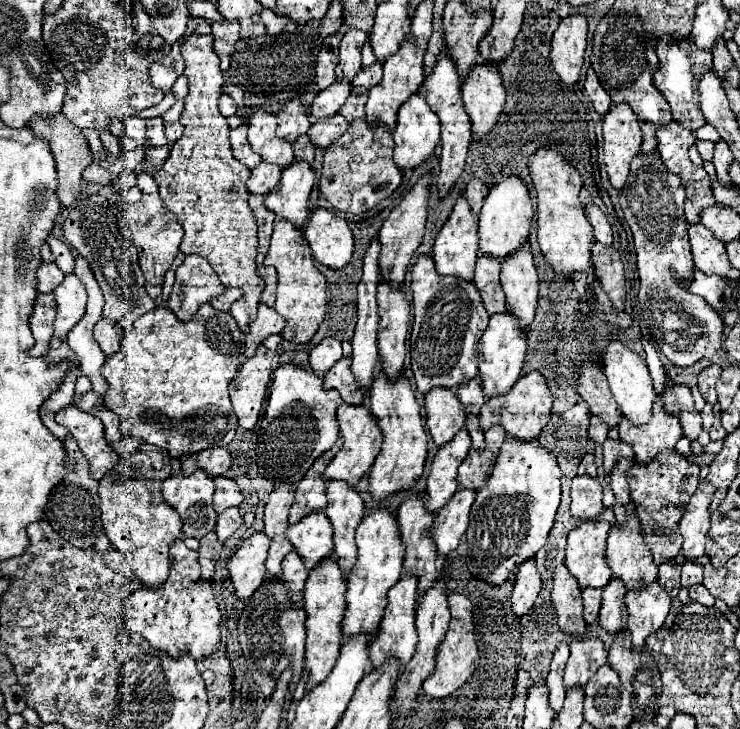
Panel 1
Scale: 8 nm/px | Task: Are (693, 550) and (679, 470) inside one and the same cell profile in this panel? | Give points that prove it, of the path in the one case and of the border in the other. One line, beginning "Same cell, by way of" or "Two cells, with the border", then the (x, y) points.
Two cells, with the border (682, 551), (683, 537), (679, 530), (679, 522), (687, 509), (688, 501), (691, 501), (691, 496), (695, 493), (700, 482)

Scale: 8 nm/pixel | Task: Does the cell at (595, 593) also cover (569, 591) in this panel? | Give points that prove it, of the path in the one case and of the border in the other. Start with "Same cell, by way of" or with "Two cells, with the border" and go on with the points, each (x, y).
Two cells, with the border (582, 589), (581, 596), (584, 602), (583, 616), (586, 625)

